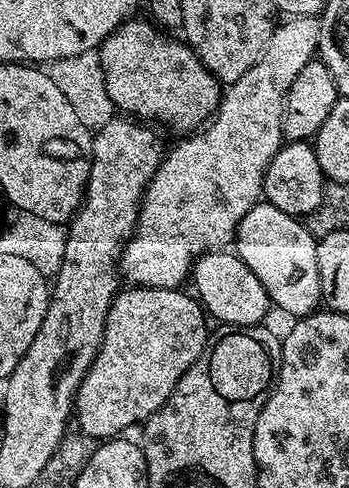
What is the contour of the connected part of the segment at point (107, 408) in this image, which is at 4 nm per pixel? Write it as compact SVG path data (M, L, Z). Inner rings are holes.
M126 287L115 297L108 311L108 319L102 336L102 347L90 370L84 375L77 395L74 396L76 425L91 439L113 439L125 434L125 429L141 426L172 395L176 383L200 359L206 346L207 314L197 296L177 289L143 289Z

